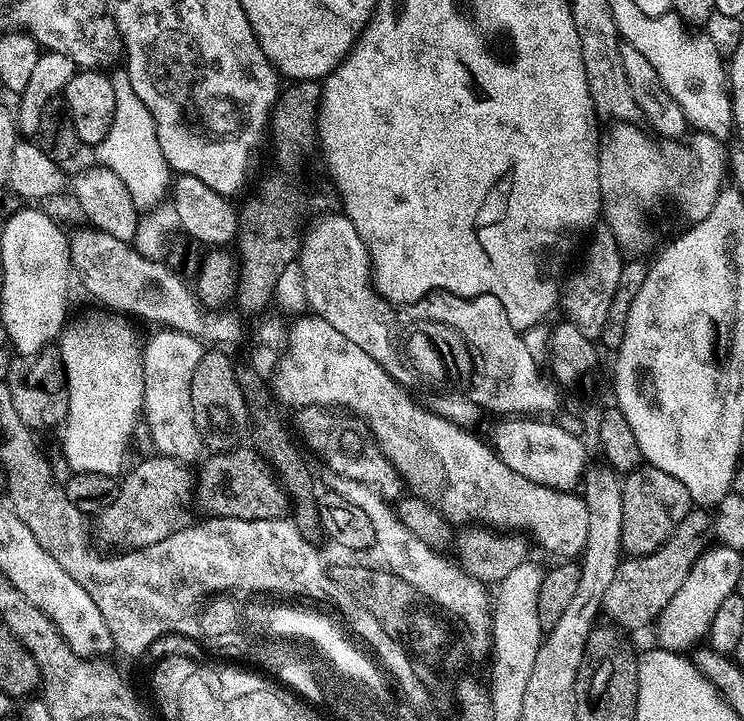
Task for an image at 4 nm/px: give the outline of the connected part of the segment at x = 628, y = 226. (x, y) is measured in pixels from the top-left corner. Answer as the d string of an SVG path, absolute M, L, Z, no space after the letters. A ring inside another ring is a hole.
M616 122L600 145L600 206L602 220L628 254L644 254L652 244L652 220L632 212L632 200L644 212L673 208L684 222L706 218L725 187L728 152L725 141L697 131L692 152L663 152L636 124Z

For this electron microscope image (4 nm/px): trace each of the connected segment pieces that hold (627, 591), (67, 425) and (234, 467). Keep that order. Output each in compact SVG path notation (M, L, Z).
M693 507L661 548L645 556L621 559L614 582L606 586L602 609L603 615L609 616L613 625L624 630L644 628L660 617L666 602L682 590L682 582L686 582L686 574L690 574L694 562L698 562L701 554L710 547L708 539L712 536L712 516L708 512L711 511L707 507Z
M106 314L108 316L84 316L81 320L76 320L67 325L58 337L58 351L61 362L64 364L65 381L68 384L69 408L68 414L63 420L62 430L64 430L64 458L68 462L73 473L86 472L88 474L104 474L119 477L125 467L124 455L128 452L128 439L132 436L132 431L136 428L136 420L141 419L144 406L144 361L142 359L141 341L136 341L136 332L127 324L127 319L116 314Z
M252 446L216 452L200 468L194 480L194 504L208 516L243 520L279 520L289 511L290 499L276 473Z

